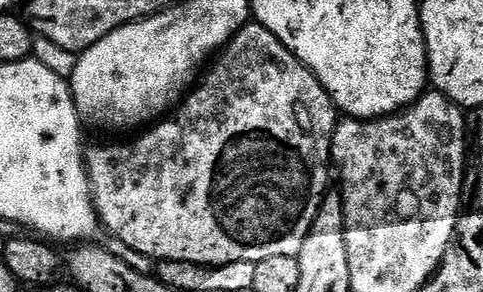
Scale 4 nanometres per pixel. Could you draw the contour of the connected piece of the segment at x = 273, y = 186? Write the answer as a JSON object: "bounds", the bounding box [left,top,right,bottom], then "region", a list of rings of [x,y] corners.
{"bounds":[85,23,340,265],"region":[[[247,23],[213,58],[209,69],[210,74],[201,78],[202,86],[200,81],[197,88],[187,92],[181,104],[165,119],[131,136],[134,138],[123,145],[94,145],[85,150],[90,193],[94,196],[94,210],[98,212],[101,228],[105,232],[107,229],[120,244],[127,245],[132,252],[139,253],[142,257],[151,257],[154,263],[179,261],[193,265],[227,265],[237,261],[257,263],[272,259],[272,255],[297,257],[300,247],[304,247],[304,239],[308,239],[310,228],[316,219],[316,211],[328,192],[326,180],[332,177],[330,148],[334,126],[340,120],[336,106],[326,94],[326,88],[314,78],[312,70],[307,65],[302,65],[300,59],[296,59],[296,55],[292,55],[292,51],[288,51],[288,47],[284,47],[284,43],[276,39],[276,35],[272,35],[272,31],[257,23]]]}

